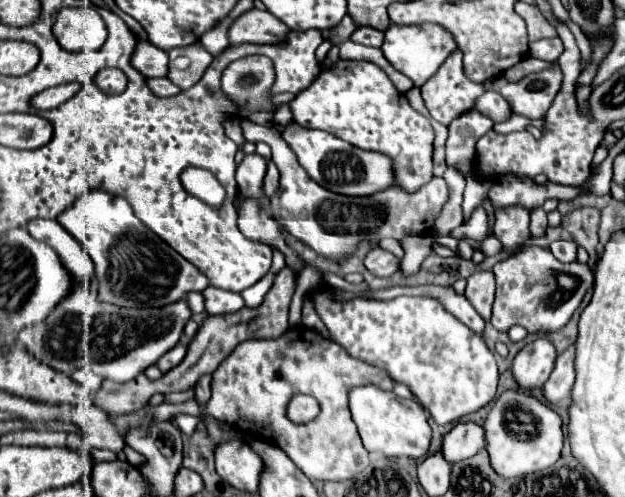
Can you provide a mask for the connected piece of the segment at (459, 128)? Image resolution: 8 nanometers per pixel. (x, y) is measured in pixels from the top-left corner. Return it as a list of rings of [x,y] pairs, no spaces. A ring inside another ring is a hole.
[[[464,112],[452,124],[448,124],[448,140],[446,140],[446,162],[448,166],[456,166],[464,176],[470,174],[472,162],[476,156],[476,140],[490,132],[494,122],[480,112]]]

